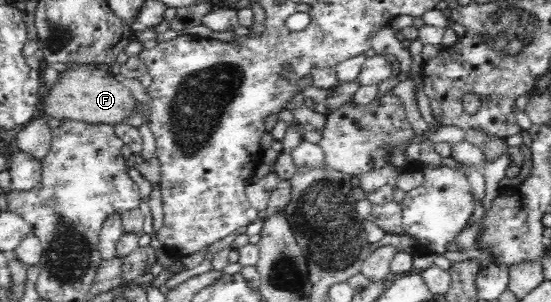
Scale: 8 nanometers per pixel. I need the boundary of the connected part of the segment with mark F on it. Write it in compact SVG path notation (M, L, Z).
M73 64L72 68L61 73L57 84L49 89L43 105L45 116L49 118L114 126L129 118L138 106L138 101L132 91L113 74L107 73L107 70L101 70L95 65Z

